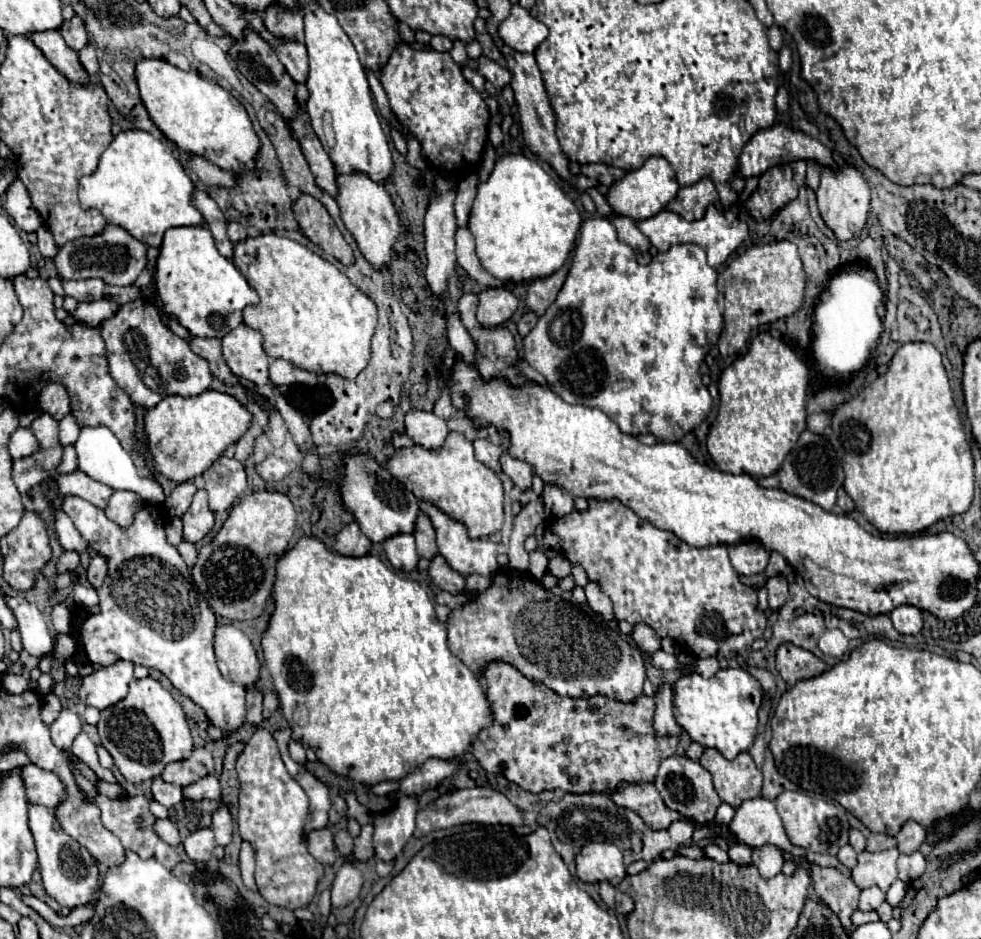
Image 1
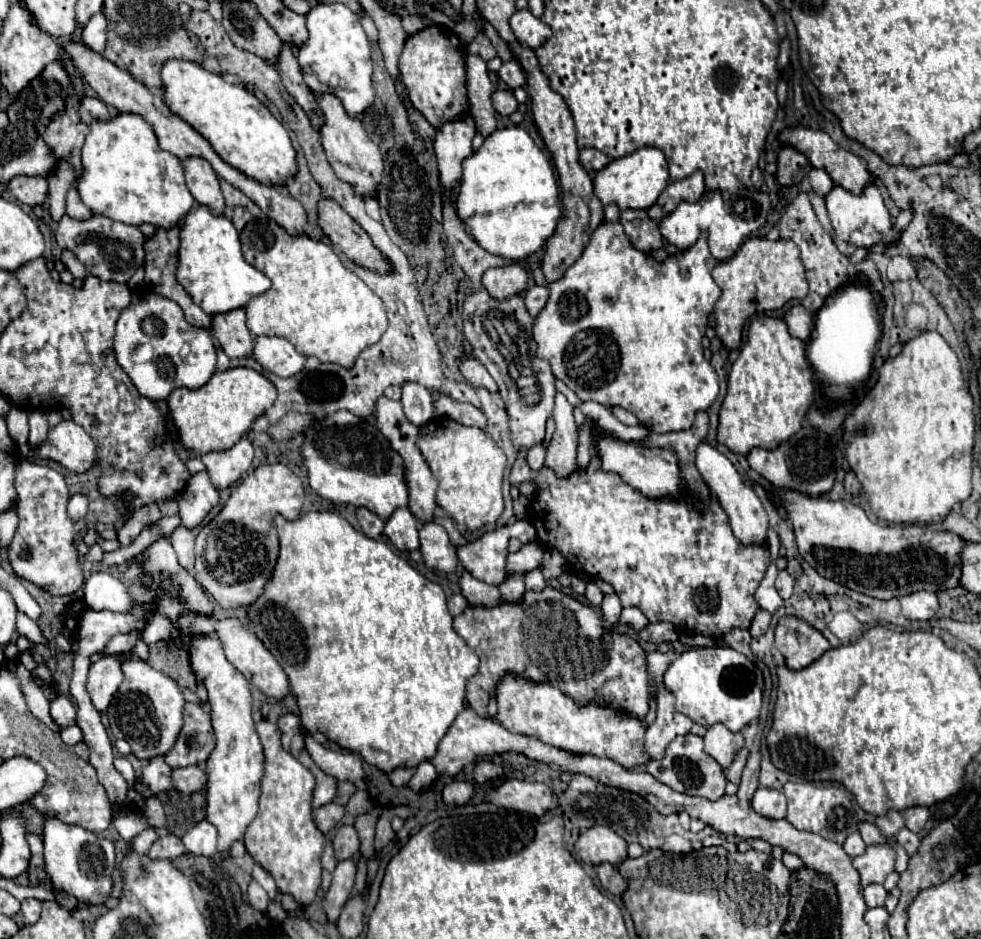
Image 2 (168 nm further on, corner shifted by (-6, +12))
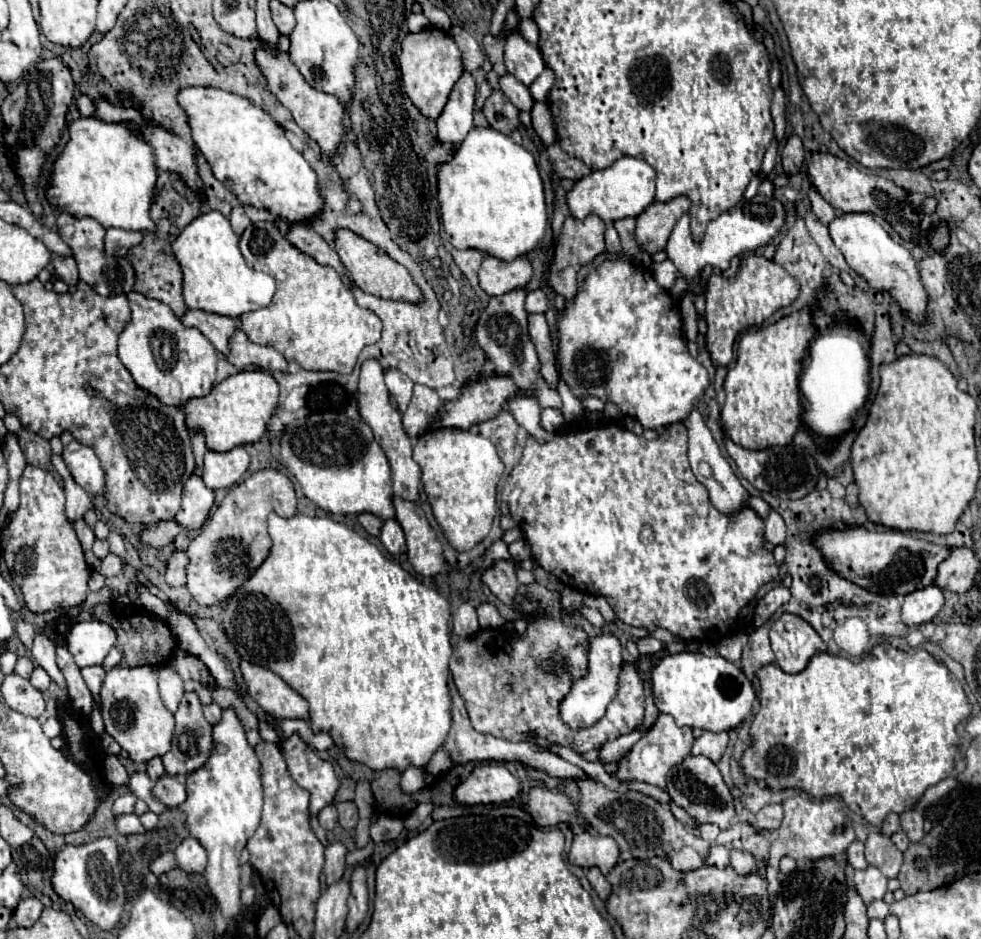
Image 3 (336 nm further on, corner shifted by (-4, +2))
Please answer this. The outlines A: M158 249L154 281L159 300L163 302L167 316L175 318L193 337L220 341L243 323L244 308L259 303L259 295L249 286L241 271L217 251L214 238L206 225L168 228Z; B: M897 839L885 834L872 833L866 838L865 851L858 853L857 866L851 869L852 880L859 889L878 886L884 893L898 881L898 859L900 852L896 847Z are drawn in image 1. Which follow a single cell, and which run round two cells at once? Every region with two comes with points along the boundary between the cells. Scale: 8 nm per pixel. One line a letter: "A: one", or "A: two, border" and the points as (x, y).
A: one
B: two, border (895, 847), (879, 851), (865, 851)

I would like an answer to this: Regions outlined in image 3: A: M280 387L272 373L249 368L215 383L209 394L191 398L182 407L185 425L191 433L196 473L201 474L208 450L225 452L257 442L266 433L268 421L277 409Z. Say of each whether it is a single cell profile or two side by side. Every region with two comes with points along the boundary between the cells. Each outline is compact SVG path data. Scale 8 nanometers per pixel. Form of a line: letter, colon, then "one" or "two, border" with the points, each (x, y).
A: two, border (191, 434), (194, 431), (201, 431), (204, 435), (204, 444), (208, 449)

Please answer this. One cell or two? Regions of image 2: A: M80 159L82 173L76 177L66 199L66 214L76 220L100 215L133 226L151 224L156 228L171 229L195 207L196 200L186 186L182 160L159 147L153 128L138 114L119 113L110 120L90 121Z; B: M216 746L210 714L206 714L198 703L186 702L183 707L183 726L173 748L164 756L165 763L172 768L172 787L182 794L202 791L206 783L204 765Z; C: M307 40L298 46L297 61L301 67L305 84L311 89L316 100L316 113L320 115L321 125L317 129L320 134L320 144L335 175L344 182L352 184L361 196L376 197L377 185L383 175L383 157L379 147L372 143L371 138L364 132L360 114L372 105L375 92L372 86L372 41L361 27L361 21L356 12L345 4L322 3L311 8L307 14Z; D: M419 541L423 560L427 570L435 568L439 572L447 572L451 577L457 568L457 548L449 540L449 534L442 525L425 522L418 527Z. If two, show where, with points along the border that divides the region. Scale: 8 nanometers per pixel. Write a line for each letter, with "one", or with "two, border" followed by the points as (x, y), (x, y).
A: two, border (74, 187), (82, 203), (93, 215)
B: two, border (202, 766), (200, 764), (191, 764), (172, 769)
C: two, border (314, 95), (319, 92), (333, 93), (351, 115), (359, 117)
D: one

